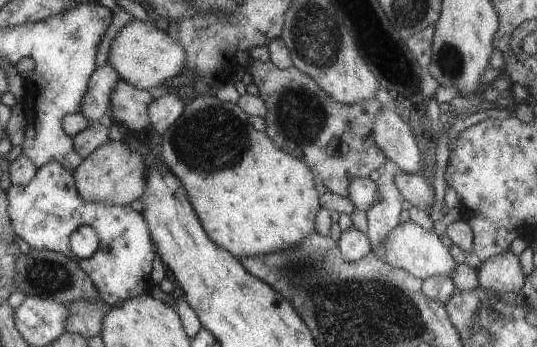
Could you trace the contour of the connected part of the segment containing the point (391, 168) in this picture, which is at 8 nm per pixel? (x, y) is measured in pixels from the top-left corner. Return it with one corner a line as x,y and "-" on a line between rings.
386,159
378,179
375,181
377,199
365,210
370,248
379,247
383,238
398,224
398,214
403,201
393,181
393,176
400,173
400,168
390,159

